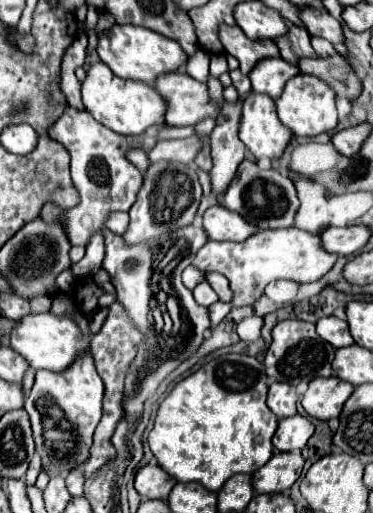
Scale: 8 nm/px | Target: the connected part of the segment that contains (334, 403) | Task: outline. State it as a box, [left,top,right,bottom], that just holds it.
[301,377,355,421]

